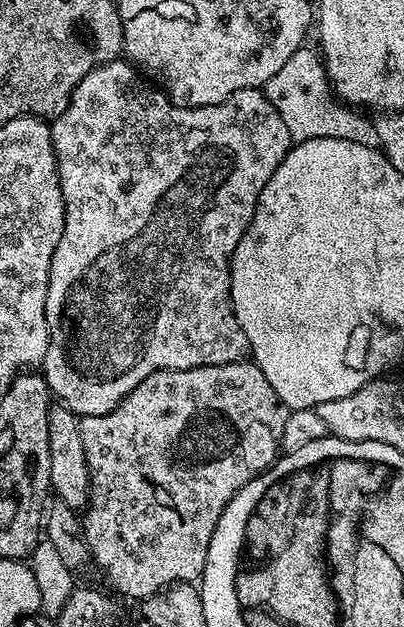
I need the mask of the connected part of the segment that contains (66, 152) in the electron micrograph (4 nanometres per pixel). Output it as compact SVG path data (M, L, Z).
M118 60L95 67L87 72L87 76L83 76L83 80L79 80L63 116L52 119L51 129L65 205L65 227L59 248L55 248L55 256L51 256L47 284L45 315L49 343L43 373L50 395L78 416L103 416L115 409L140 382L147 380L147 376L157 370L186 370L242 361L250 353L249 341L243 328L239 328L239 320L233 311L229 265L243 232L247 232L251 224L259 192L267 188L267 180L271 180L275 168L283 164L291 145L282 117L264 92L260 89L240 90L219 104L199 108L177 106L164 90L146 81L128 61Z

